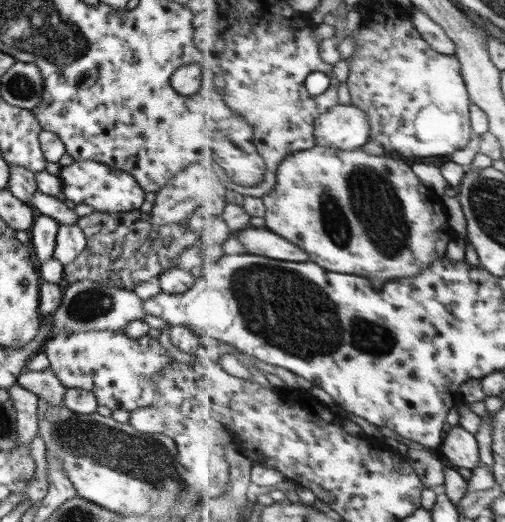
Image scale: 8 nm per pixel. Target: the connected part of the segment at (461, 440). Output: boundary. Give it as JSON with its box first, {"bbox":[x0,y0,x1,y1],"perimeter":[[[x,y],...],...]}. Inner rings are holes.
{"bbox":[439,426,483,471],"perimeter":[[[456,426],[448,432],[439,453],[453,467],[466,467],[474,471],[483,463],[481,443],[477,434]]]}

